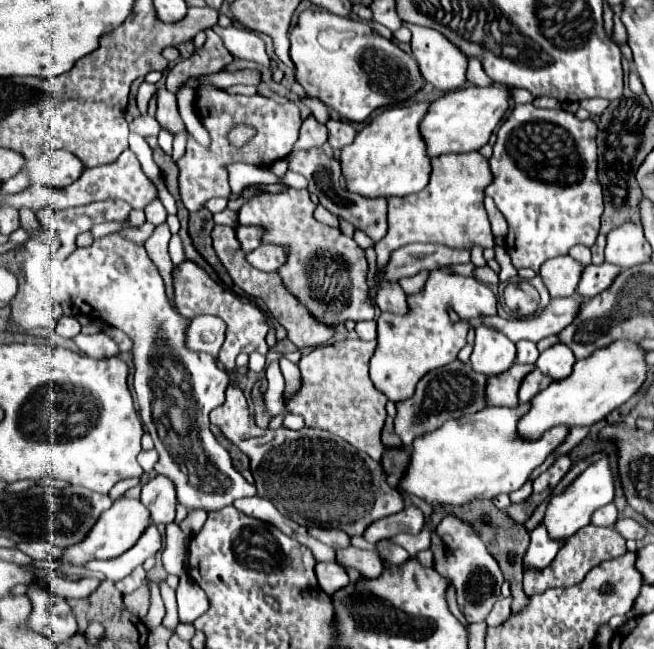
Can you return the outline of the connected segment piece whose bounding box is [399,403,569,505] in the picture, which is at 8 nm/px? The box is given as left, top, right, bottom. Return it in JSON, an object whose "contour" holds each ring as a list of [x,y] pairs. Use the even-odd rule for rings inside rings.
{"contour":[[[529,403],[517,405],[515,409],[509,407],[487,407],[493,411],[477,411],[473,415],[465,415],[461,419],[449,419],[443,423],[441,429],[433,431],[433,435],[423,435],[411,447],[411,459],[407,473],[401,479],[401,489],[405,493],[413,493],[427,503],[449,503],[449,505],[465,505],[473,499],[493,499],[501,493],[513,493],[523,483],[527,483],[533,469],[537,469],[569,435],[569,427],[551,427],[539,439],[529,441],[519,435],[517,423],[529,411]]]}

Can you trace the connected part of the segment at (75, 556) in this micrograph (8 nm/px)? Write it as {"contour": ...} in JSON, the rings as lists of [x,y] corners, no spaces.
{"contour":[[[119,497],[113,501],[111,509],[101,513],[101,519],[95,523],[93,531],[89,531],[89,535],[81,541],[81,545],[77,547],[67,547],[63,551],[61,561],[81,567],[87,561],[93,559],[113,559],[119,557],[121,553],[125,553],[127,549],[131,549],[139,537],[143,535],[143,531],[151,525],[151,517],[149,517],[149,509],[139,501],[139,499],[131,499],[131,497]]]}

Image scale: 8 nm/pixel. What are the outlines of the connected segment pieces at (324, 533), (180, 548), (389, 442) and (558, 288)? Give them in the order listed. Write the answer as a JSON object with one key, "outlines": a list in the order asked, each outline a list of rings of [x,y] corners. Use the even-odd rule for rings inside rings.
{"outlines":[[[[311,527],[309,533],[319,539],[325,545],[331,545],[333,549],[341,549],[341,547],[349,547],[351,539],[347,533],[339,531],[339,529],[323,529],[323,527]]],[[[175,522],[166,525],[163,565],[167,573],[173,573],[173,575],[183,573],[189,540],[190,537]]],[[[389,417],[387,421],[385,421],[385,427],[383,427],[383,435],[381,435],[381,439],[383,439],[383,443],[385,443],[385,447],[401,447],[401,439],[395,435],[395,431],[393,431],[393,419]]],[[[571,255],[549,259],[545,267],[541,267],[541,277],[551,293],[551,297],[569,297],[577,291],[579,279],[583,273],[583,263],[575,261]]]]}

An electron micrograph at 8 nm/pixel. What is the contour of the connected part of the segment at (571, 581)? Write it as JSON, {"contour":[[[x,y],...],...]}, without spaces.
{"contour":[[[587,525],[581,531],[577,531],[575,535],[571,535],[565,543],[565,547],[557,553],[557,557],[553,559],[551,565],[547,565],[545,569],[527,569],[523,571],[523,591],[531,597],[537,593],[543,593],[551,587],[571,587],[577,585],[585,579],[585,575],[599,563],[603,563],[605,559],[615,559],[619,555],[623,555],[627,551],[625,547],[625,539],[613,529],[613,527],[597,527],[597,525]]]}

